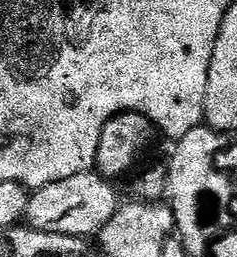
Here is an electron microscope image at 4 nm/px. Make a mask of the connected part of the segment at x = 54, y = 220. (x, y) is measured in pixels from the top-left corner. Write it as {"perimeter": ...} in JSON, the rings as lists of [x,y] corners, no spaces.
{"perimeter":[[[98,172],[69,176],[69,180],[45,184],[27,199],[26,225],[31,225],[32,231],[40,230],[48,236],[64,234],[90,239],[98,235],[105,228],[105,224],[109,224],[109,220],[113,220],[121,205],[121,199],[115,195],[111,186],[114,185]]]}

